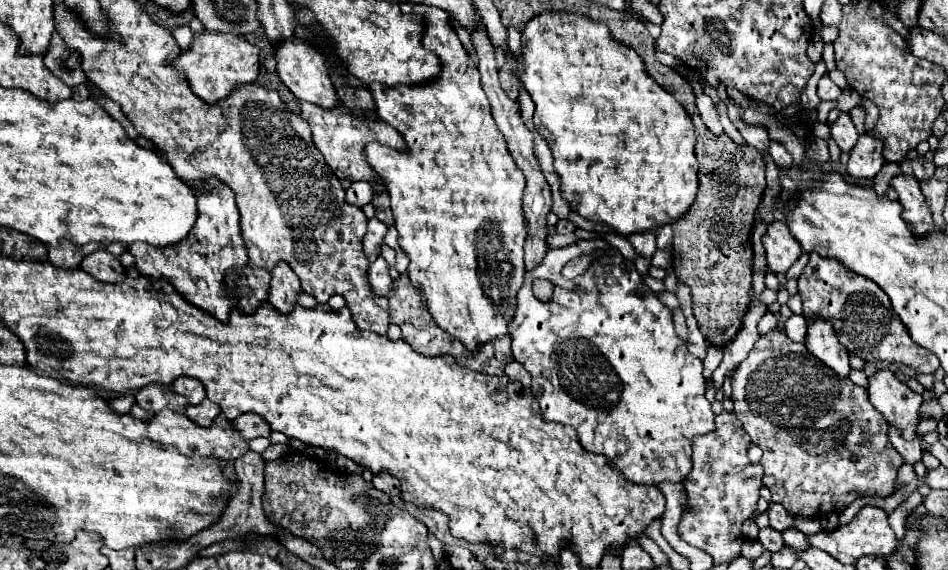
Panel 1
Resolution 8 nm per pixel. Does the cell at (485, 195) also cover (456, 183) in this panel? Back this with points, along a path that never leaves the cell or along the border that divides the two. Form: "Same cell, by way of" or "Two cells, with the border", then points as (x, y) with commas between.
Same cell, by way of (473, 188)

